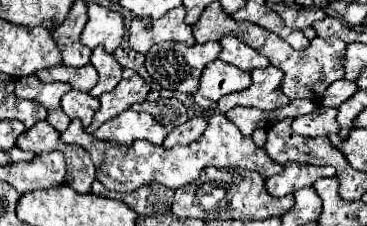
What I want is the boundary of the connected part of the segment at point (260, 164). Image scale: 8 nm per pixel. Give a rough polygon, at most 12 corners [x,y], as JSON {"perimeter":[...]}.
{"perimeter":[[223,114],[189,146],[95,140],[71,120],[61,140],[85,148],[117,192],[191,184],[205,166],[283,172]]}

